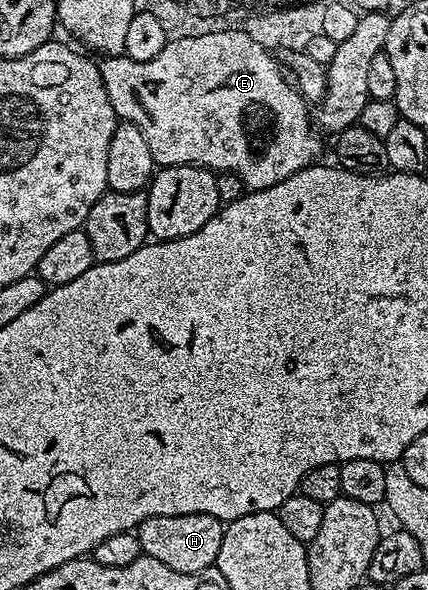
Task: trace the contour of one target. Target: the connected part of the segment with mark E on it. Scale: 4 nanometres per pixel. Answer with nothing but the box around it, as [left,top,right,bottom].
[99,26,322,190]

